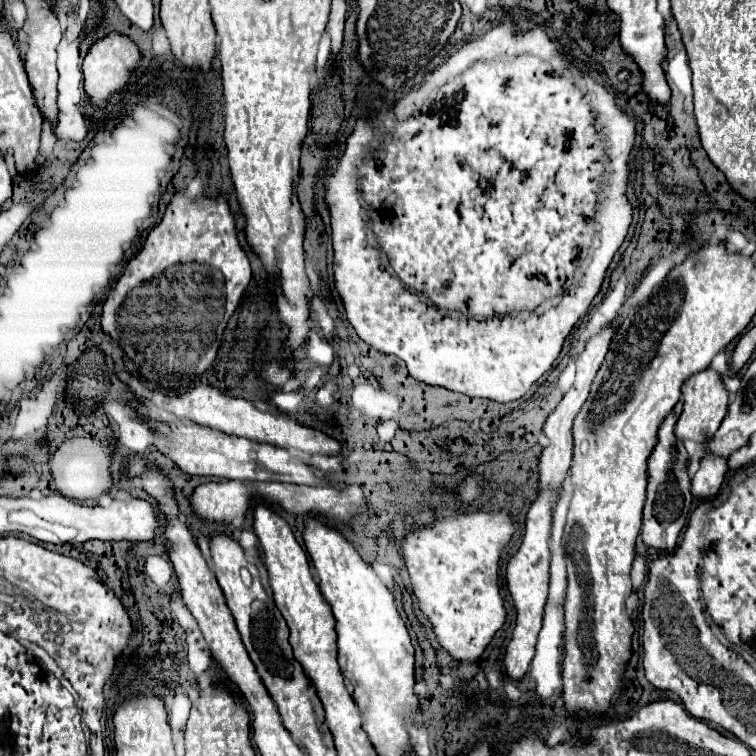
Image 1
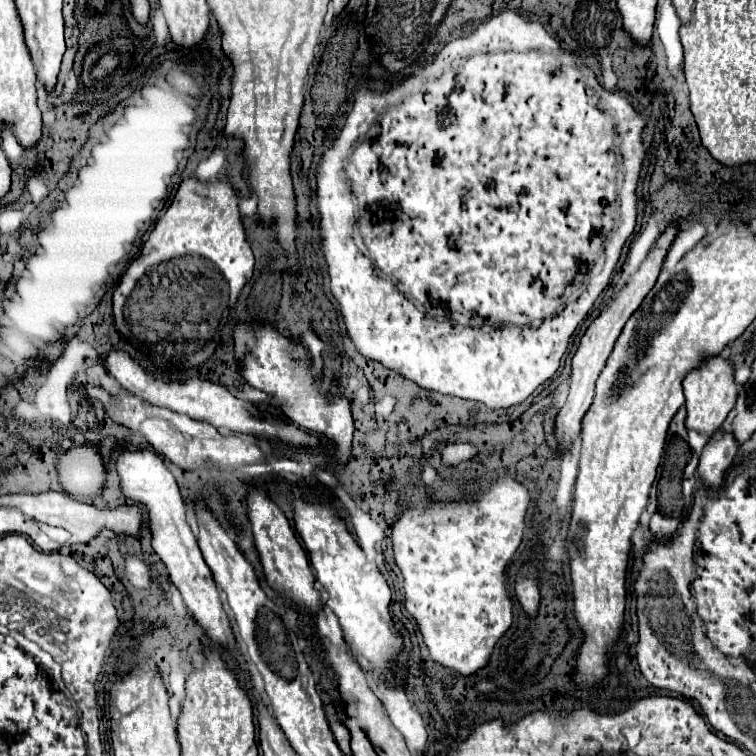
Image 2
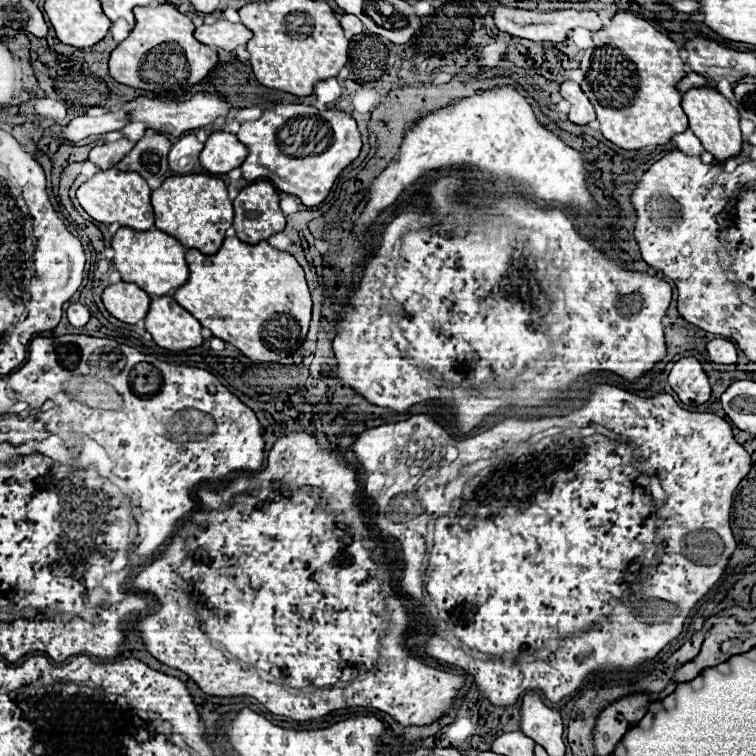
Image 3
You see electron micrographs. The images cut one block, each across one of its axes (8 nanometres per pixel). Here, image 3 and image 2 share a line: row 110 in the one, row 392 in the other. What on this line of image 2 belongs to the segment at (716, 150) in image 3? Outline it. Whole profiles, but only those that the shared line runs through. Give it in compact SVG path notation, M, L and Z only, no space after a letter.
M720 354L706 358L702 366L686 374L684 394L686 394L686 410L688 410L688 416L686 416L688 430L698 430L700 434L708 434L708 436L714 434L716 428L720 428L728 418L738 396L738 386L734 382L734 368L730 360L722 358Z

